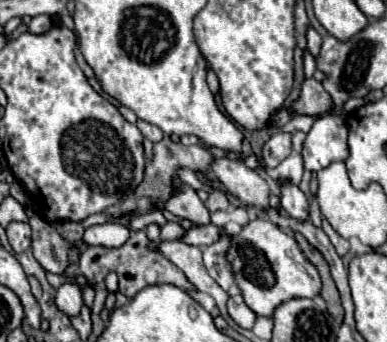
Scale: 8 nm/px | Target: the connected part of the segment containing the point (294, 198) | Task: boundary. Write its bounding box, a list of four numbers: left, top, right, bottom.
[281,185,309,221]

